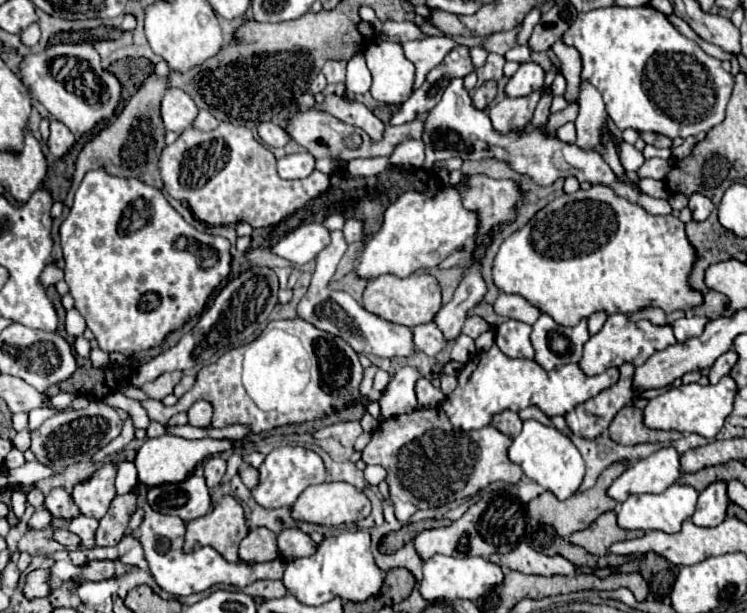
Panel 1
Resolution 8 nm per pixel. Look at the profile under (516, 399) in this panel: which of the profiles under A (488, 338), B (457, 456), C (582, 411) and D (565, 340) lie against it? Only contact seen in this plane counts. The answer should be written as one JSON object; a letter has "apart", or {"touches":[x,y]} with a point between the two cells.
{"A":{"touches":[486,350]},"B":{"touches":[460,427]},"C":{"touches":[596,394]},"D":{"touches":[554,367]}}

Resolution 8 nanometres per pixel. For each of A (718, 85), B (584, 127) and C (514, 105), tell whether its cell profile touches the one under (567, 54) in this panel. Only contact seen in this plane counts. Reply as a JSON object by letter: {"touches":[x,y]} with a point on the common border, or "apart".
{"A":{"touches":[579,55]},"B":{"touches":[578,90]},"C":"apart"}

